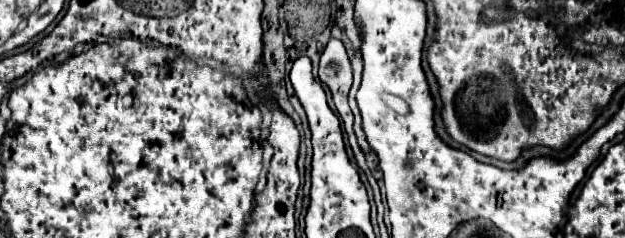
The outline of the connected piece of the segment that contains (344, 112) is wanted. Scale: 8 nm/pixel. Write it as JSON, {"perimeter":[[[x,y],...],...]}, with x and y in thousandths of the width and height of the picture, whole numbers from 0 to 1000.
{"perimeter":[[[530,160],[526,185],[520,193],[517,227],[514,227],[514,261],[510,261],[510,328],[517,353],[523,353],[533,387],[533,420],[536,445],[549,496],[552,546],[558,563],[558,597],[568,622],[568,571],[565,571],[565,479],[562,454],[555,437],[555,395],[565,345],[565,311],[562,311],[562,261],[555,244],[552,193],[546,168]]]}

